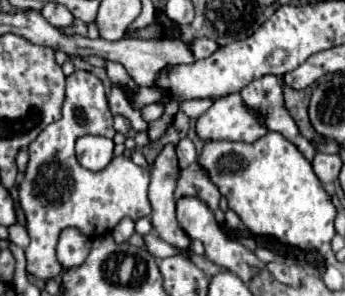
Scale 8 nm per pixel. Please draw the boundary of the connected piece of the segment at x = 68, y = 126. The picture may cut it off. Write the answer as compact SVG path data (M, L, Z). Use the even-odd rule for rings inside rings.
M75 70L66 78L61 120L49 124L29 144L29 164L23 172L23 180L17 184L19 204L27 220L25 228L31 238L31 244L25 250L27 274L37 280L51 280L63 272L55 248L65 228L77 228L83 236L97 238L109 234L119 220L127 216L131 220L139 220L151 214L151 204L147 198L151 178L149 170L135 166L131 158L125 156L115 156L113 162L101 172L83 168L75 155L75 142L85 134L113 138L115 128L101 80L87 70ZM77 107L83 108L83 114L87 116L85 124L75 120L74 109Z

